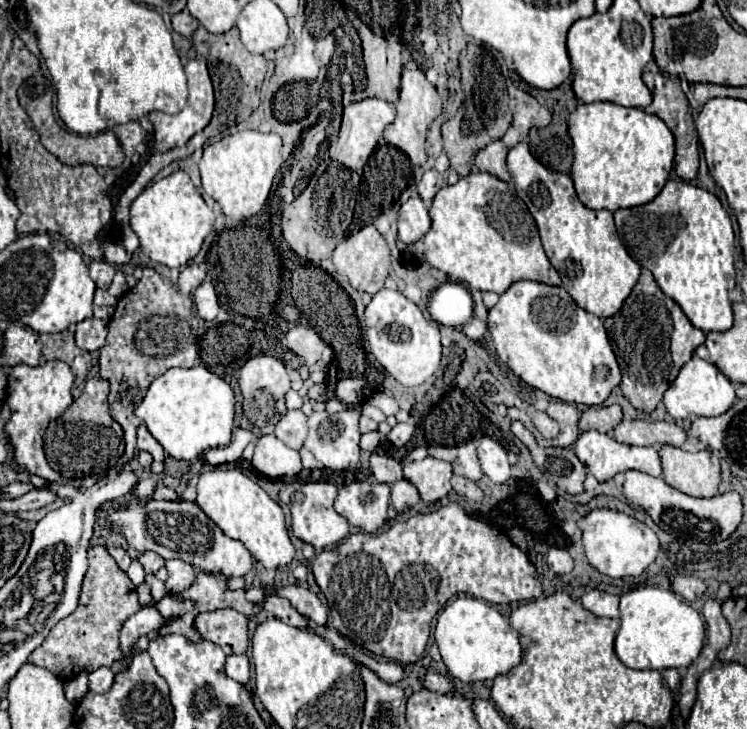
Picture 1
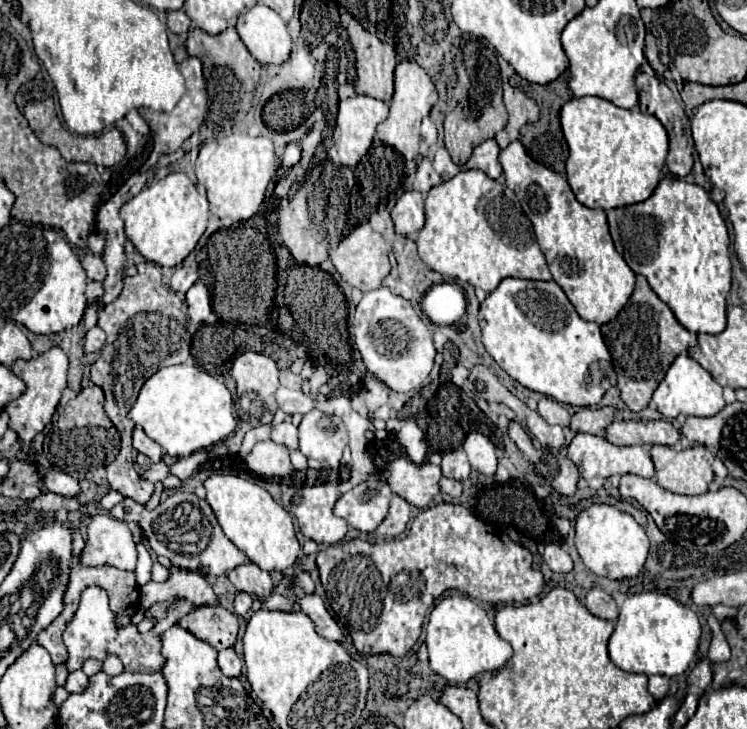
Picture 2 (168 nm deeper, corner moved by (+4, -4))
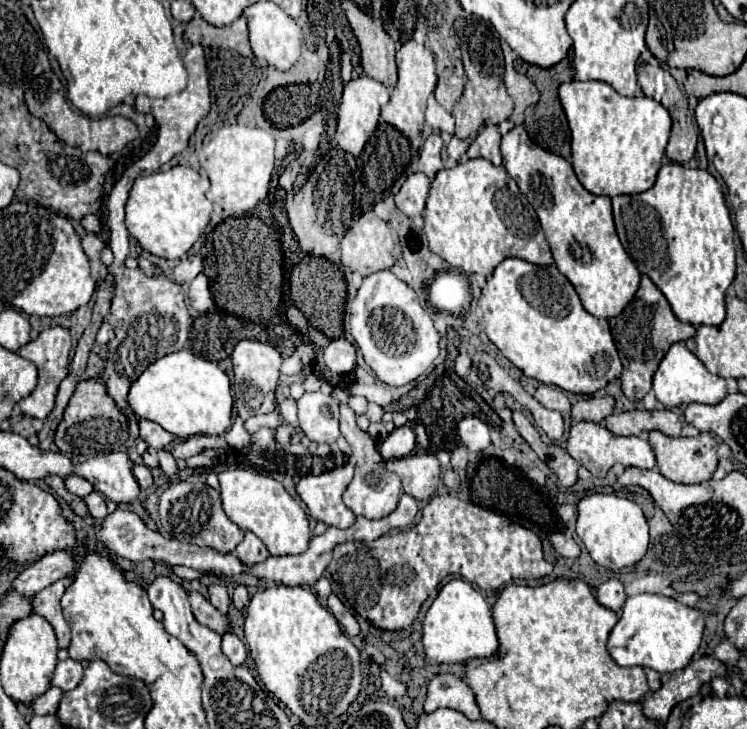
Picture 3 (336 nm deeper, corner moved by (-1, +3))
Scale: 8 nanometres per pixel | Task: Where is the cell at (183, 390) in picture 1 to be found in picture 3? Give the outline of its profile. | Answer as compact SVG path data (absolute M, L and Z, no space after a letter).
M177 351L151 363L131 385L129 407L137 417L155 421L173 437L185 441L193 435L223 435L231 427L233 397L231 381L217 363Z

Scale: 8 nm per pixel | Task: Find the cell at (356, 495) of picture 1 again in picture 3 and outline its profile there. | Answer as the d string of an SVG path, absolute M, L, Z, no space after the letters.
M341 405L341 435L347 439L347 443L351 445L353 449L353 455L357 457L357 467L355 467L355 477L353 481L349 483L347 491L343 493L343 503L355 513L355 515L361 515L361 517L367 517L367 519L381 519L381 517L387 517L395 507L397 507L397 501L399 501L399 495L401 495L401 481L397 475L387 475L381 465L383 465L383 459L375 447L375 441L371 439L371 435L367 431L361 431L355 423L355 413L353 409L349 409L347 405Z

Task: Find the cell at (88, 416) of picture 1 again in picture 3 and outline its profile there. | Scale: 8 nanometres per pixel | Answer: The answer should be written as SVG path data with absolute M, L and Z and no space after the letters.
M87 379L87 381L81 381L63 413L63 421L59 423L57 431L55 431L55 445L57 449L65 455L65 457L71 457L71 461L87 461L91 457L97 457L99 453L113 453L115 449L123 449L125 441L129 437L129 427L127 427L127 419L125 415L117 409L115 401L107 395L107 389L101 381L95 381L95 379Z

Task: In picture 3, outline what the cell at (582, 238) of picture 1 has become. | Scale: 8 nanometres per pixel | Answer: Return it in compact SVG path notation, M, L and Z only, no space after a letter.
M515 127L503 135L501 153L507 173L517 181L539 217L557 269L573 283L583 307L601 319L619 315L633 299L641 273L615 233L611 199L591 195L577 181L571 163L537 147L523 127Z

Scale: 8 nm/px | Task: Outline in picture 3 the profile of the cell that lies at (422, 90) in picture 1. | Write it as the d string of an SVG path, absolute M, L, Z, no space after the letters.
M411 39L407 43L403 43L403 47L397 53L397 67L399 67L399 81L391 93L391 101L381 109L380 116L385 123L393 125L395 129L399 129L405 137L409 137L413 141L423 131L425 103L427 103L429 95L433 95L435 85L437 85L433 53Z

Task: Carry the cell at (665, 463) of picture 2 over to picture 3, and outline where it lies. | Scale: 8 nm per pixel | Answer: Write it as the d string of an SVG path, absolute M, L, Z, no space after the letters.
M661 431L649 433L649 443L657 455L657 469L663 477L675 483L703 483L709 481L717 469L717 441L709 433L699 433L697 437L667 437Z

